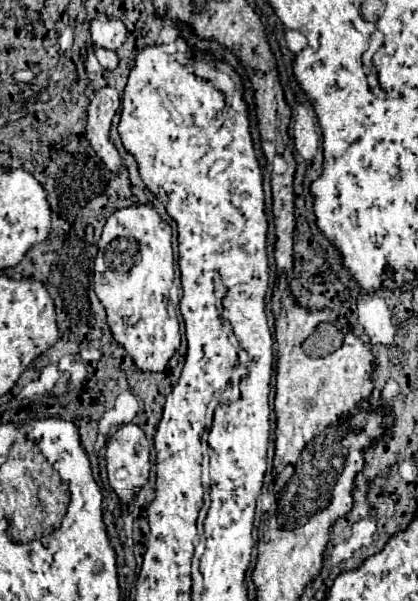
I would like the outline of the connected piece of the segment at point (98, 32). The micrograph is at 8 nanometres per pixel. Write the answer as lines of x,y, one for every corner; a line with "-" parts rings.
92,19
91,39
104,49
118,49
126,41
126,27
120,19

